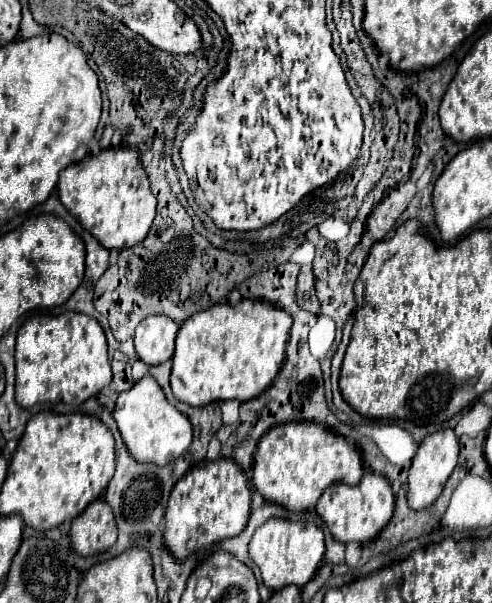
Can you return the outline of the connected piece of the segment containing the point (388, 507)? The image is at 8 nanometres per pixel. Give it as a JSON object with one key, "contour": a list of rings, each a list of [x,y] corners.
{"contour":[[[367,471],[363,475],[363,479],[359,481],[359,485],[355,485],[355,487],[343,485],[343,483],[329,485],[323,491],[315,509],[317,509],[319,517],[323,519],[323,523],[327,525],[327,529],[331,531],[335,541],[339,541],[339,543],[355,541],[355,543],[367,545],[381,533],[381,529],[391,519],[393,505],[395,505],[395,495],[391,491],[389,481],[379,473]]]}

